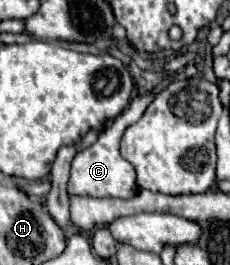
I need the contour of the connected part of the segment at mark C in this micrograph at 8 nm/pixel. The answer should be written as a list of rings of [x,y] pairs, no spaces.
[[[146,92],[142,96],[136,96],[132,102],[130,102],[130,108],[126,108],[102,134],[100,138],[86,150],[78,152],[72,160],[72,168],[70,168],[70,182],[68,182],[68,194],[70,196],[90,196],[90,198],[122,198],[122,200],[128,200],[132,198],[136,192],[138,192],[138,186],[136,186],[136,174],[134,174],[134,168],[130,162],[126,162],[120,152],[118,152],[118,146],[120,146],[120,138],[122,138],[122,132],[138,122],[144,114],[144,110],[148,108],[148,104],[154,100],[154,92]]]

